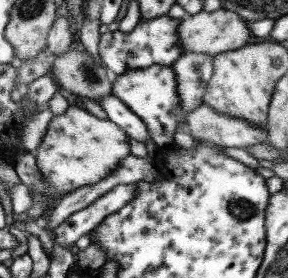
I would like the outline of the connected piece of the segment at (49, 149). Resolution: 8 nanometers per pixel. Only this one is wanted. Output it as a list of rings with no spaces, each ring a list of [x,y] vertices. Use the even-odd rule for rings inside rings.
[[[69,106],[60,116],[51,117],[46,127],[46,133],[36,147],[35,164],[47,182],[46,192],[37,192],[34,187],[27,187],[31,195],[32,205],[24,211],[22,217],[34,219],[42,215],[46,206],[53,205],[53,199],[70,193],[77,187],[94,185],[105,179],[122,161],[130,154],[128,136],[118,125],[108,118],[98,119],[93,117],[82,107]]]

